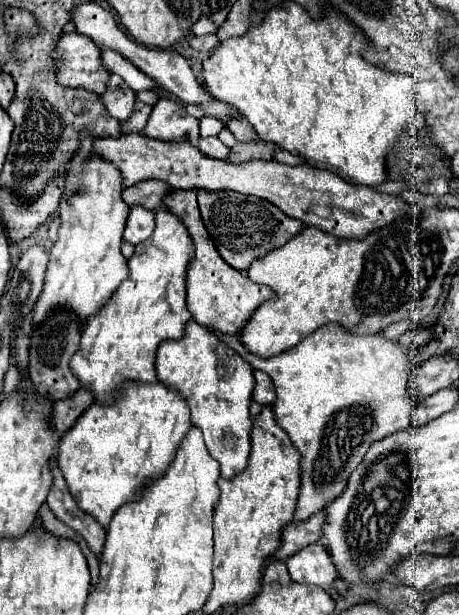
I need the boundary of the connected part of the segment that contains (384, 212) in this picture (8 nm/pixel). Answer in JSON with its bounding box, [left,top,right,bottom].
[93,132,421,238]

